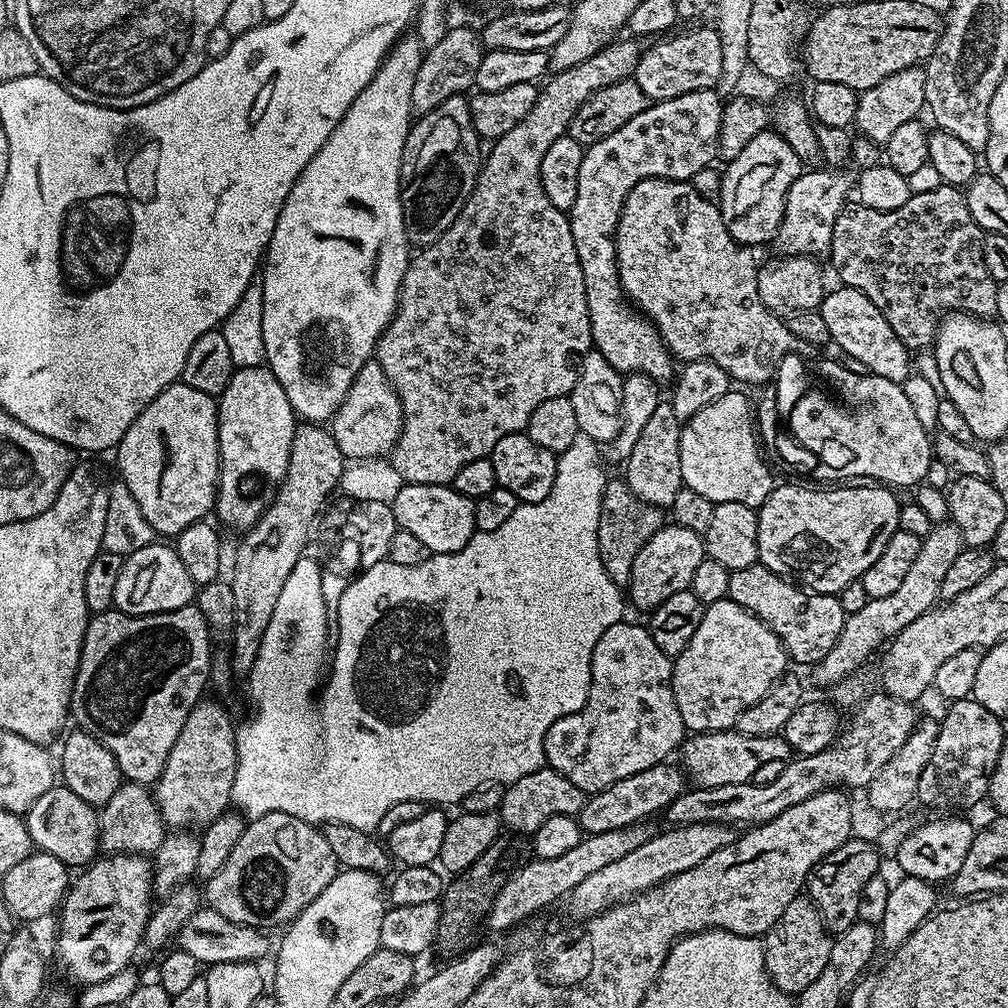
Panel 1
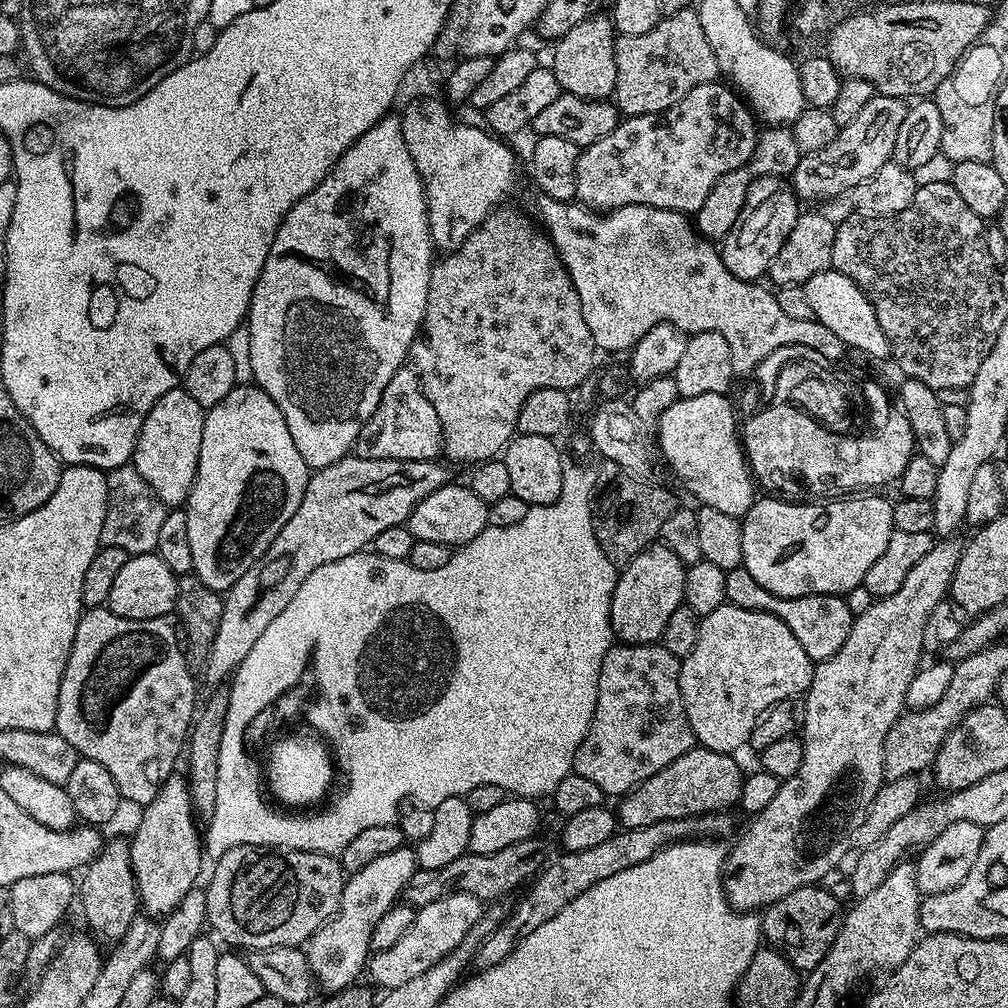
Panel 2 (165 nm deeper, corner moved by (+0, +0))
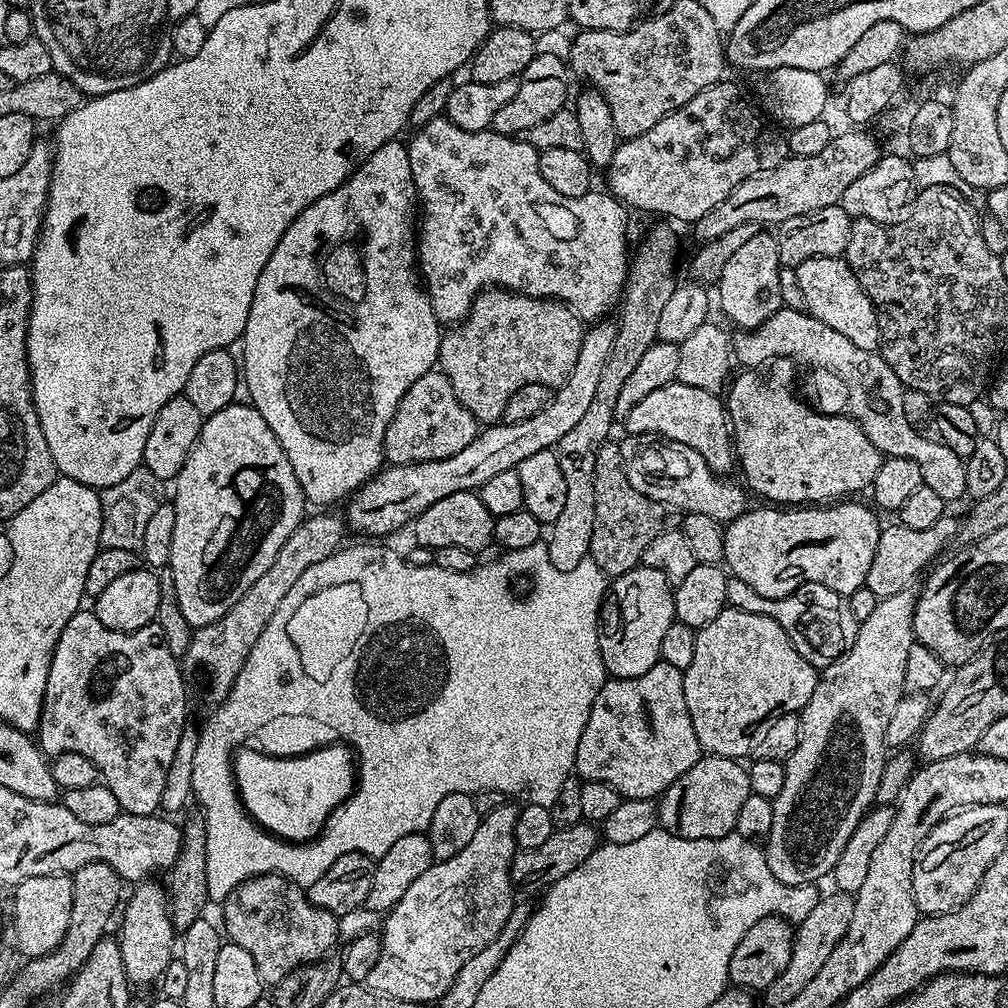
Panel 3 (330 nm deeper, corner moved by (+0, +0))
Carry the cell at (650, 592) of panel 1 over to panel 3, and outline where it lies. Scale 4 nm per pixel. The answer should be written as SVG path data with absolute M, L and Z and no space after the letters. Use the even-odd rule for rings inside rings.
M643 562L611 581L598 626L598 646L609 677L617 680L638 678L638 674L646 674L650 666L661 663L662 638L676 619L675 597L674 585L668 581L666 574Z

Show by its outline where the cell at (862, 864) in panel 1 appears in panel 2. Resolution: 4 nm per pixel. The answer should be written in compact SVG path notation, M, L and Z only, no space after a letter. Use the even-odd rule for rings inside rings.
M811 884L794 890L794 894L786 894L786 898L778 898L778 902L763 909L762 936L771 947L780 949L801 973L807 974L826 958L843 922L844 912L839 898L827 892L824 886Z

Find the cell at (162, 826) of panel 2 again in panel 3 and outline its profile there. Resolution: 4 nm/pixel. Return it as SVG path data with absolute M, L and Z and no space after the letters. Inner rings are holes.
M140 882L135 885L132 893L127 893L122 904L120 933L118 939L122 950L122 966L126 972L129 985L155 985L164 975L166 966L174 958L174 949L178 944L176 927L170 922L168 913L168 894L152 882ZM124 912L124 917L123 916Z

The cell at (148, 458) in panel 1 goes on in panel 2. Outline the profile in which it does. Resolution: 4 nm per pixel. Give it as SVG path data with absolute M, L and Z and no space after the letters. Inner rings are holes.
M181 386L162 394L162 398L154 402L150 414L146 414L146 422L142 422L130 462L138 474L150 482L154 494L158 494L166 506L180 506L188 499L198 470L198 450L202 450L204 413L205 409L200 408Z

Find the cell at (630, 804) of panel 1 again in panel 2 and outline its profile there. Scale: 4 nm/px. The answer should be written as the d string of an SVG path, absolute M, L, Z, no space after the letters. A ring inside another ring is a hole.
M693 746L689 752L682 754L682 758L674 758L670 766L658 770L658 774L646 778L637 788L631 788L627 794L619 797L619 827L654 826L654 822L735 809L740 802L740 791L745 778L736 759L735 755L726 752Z

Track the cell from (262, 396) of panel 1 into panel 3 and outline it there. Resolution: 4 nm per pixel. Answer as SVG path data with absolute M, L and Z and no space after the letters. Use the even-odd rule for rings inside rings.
M248 402L227 404L205 419L174 487L174 542L170 544L168 567L174 574L182 618L195 630L222 619L226 610L270 570L270 562L278 558L278 550L282 550L286 538L305 519L306 501L298 478L294 478L294 466L290 466L278 438L274 438L274 430L266 426L266 418Z

